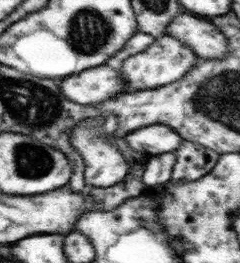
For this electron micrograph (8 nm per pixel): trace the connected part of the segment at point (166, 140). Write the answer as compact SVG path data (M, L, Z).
M163 123L141 127L124 135L128 146L145 156L155 156L165 152L173 153L182 141L180 136Z

